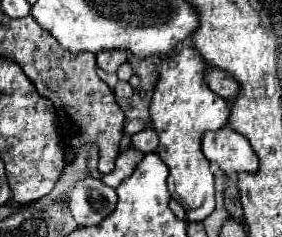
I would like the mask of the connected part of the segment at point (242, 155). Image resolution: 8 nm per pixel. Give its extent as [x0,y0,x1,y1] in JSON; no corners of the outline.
[202,129,258,175]

